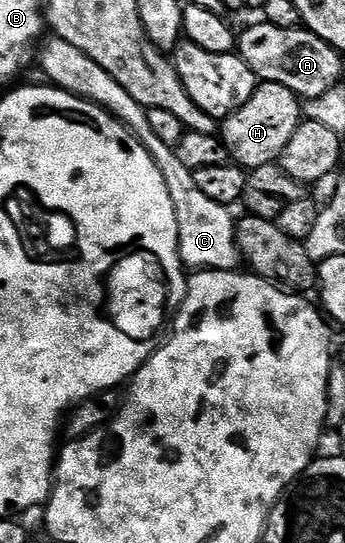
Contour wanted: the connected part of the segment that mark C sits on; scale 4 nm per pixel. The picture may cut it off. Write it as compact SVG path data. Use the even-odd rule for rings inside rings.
M49 38L45 45L42 43L39 48L39 60L41 56L41 72L46 81L52 87L62 88L76 96L84 96L86 100L93 101L94 104L101 105L108 112L113 113L113 117L119 121L124 128L128 128L133 133L133 137L144 146L147 154L151 154L151 158L155 162L155 166L159 166L159 170L163 174L163 182L167 182L167 194L171 194L171 202L175 206L175 218L179 222L179 254L181 255L181 263L189 270L204 270L207 268L222 268L224 272L232 272L242 263L241 251L237 245L237 220L232 216L230 209L226 205L207 198L207 194L203 194L203 190L199 190L195 186L195 178L193 172L187 170L187 166L183 166L183 162L179 162L179 154L176 148L166 146L163 141L155 135L151 130L148 122L147 114L149 109L145 108L139 102L135 102L135 98L131 98L131 94L127 94L127 90L123 90L123 86L119 86L119 82L115 82L115 78L111 78L111 74L107 74L107 70L103 70L103 66L99 66L99 62L94 62L92 58L87 58L87 54L83 54L83 50L79 50L75 46L71 46L71 42L63 42L56 38Z

